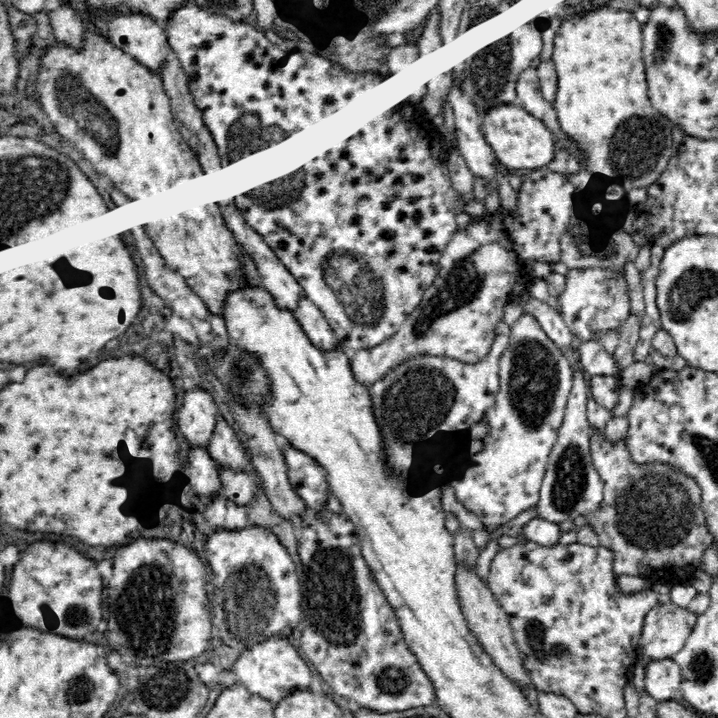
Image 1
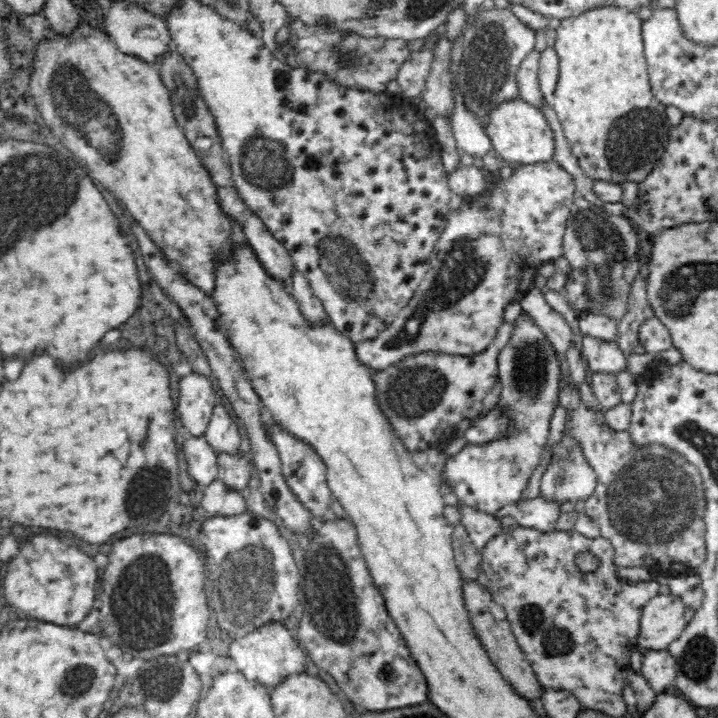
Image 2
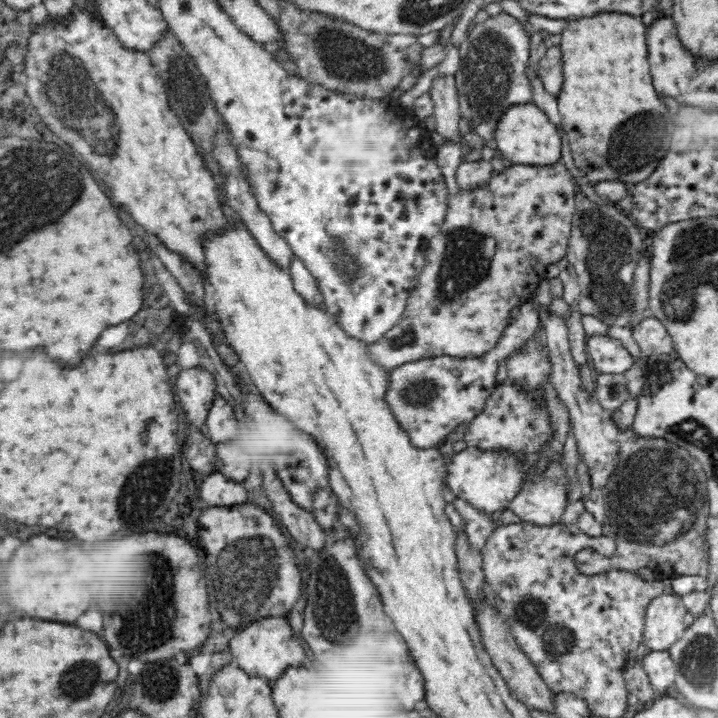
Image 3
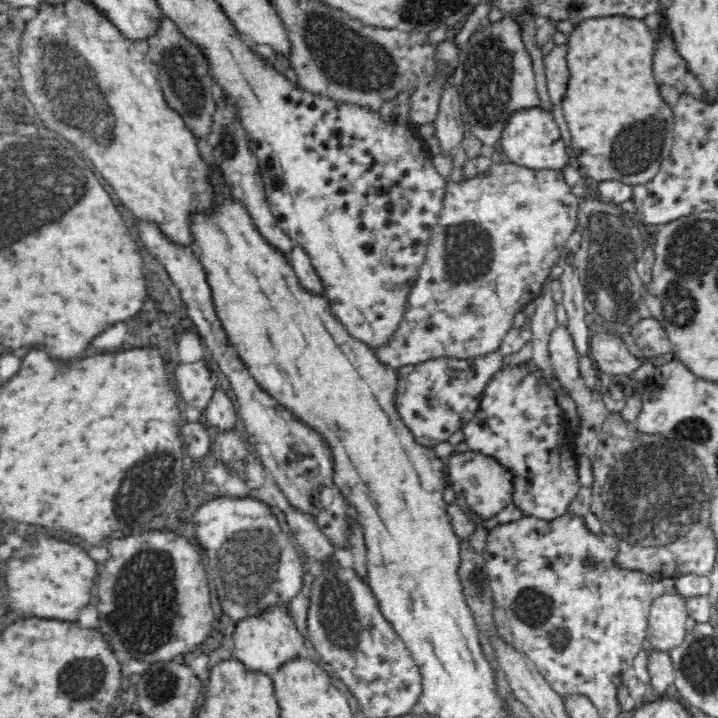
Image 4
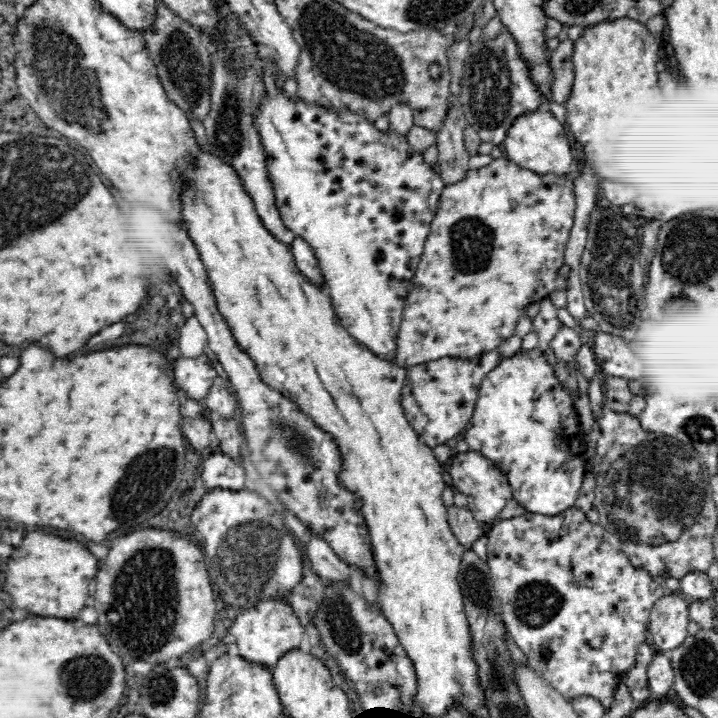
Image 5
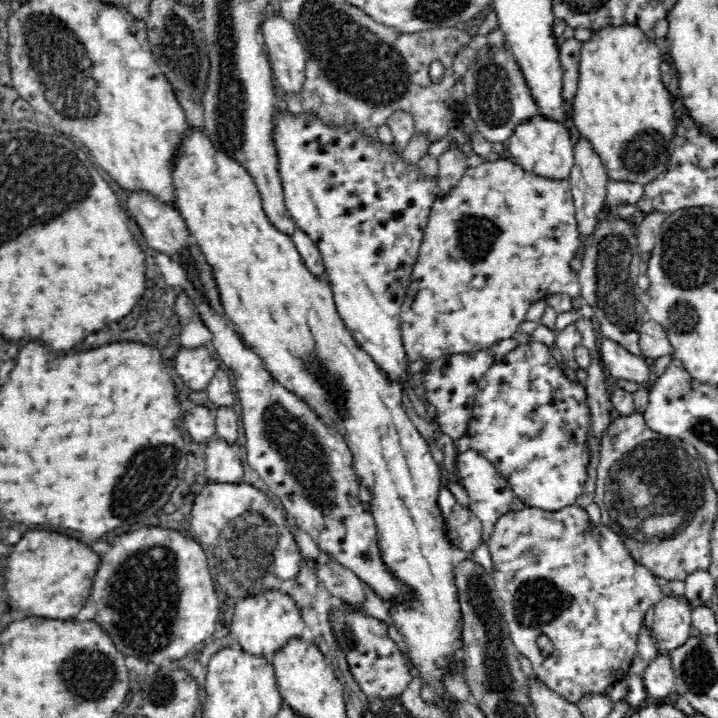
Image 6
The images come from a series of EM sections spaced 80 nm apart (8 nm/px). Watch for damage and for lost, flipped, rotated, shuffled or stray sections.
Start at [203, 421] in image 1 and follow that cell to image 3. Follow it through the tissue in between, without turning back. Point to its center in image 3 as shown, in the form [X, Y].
[197, 388]

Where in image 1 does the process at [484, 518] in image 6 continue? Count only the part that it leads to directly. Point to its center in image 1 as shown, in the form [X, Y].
[503, 481]

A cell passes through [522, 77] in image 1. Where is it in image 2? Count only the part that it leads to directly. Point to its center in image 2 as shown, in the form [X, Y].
[528, 73]

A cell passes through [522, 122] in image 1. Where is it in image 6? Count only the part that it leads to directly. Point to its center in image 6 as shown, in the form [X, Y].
[539, 146]

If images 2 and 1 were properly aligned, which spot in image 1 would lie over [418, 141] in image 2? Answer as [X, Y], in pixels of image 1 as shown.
[422, 150]

